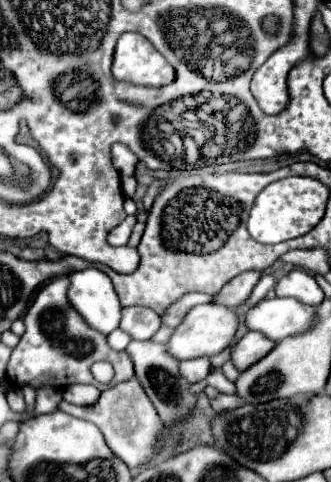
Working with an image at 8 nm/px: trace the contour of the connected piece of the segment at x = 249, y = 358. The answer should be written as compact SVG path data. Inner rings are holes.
M250 331L232 347L230 361L234 363L236 369L244 371L250 365L254 365L256 361L260 361L260 357L264 357L274 345L276 343L268 341L268 337L256 333L256 331Z

